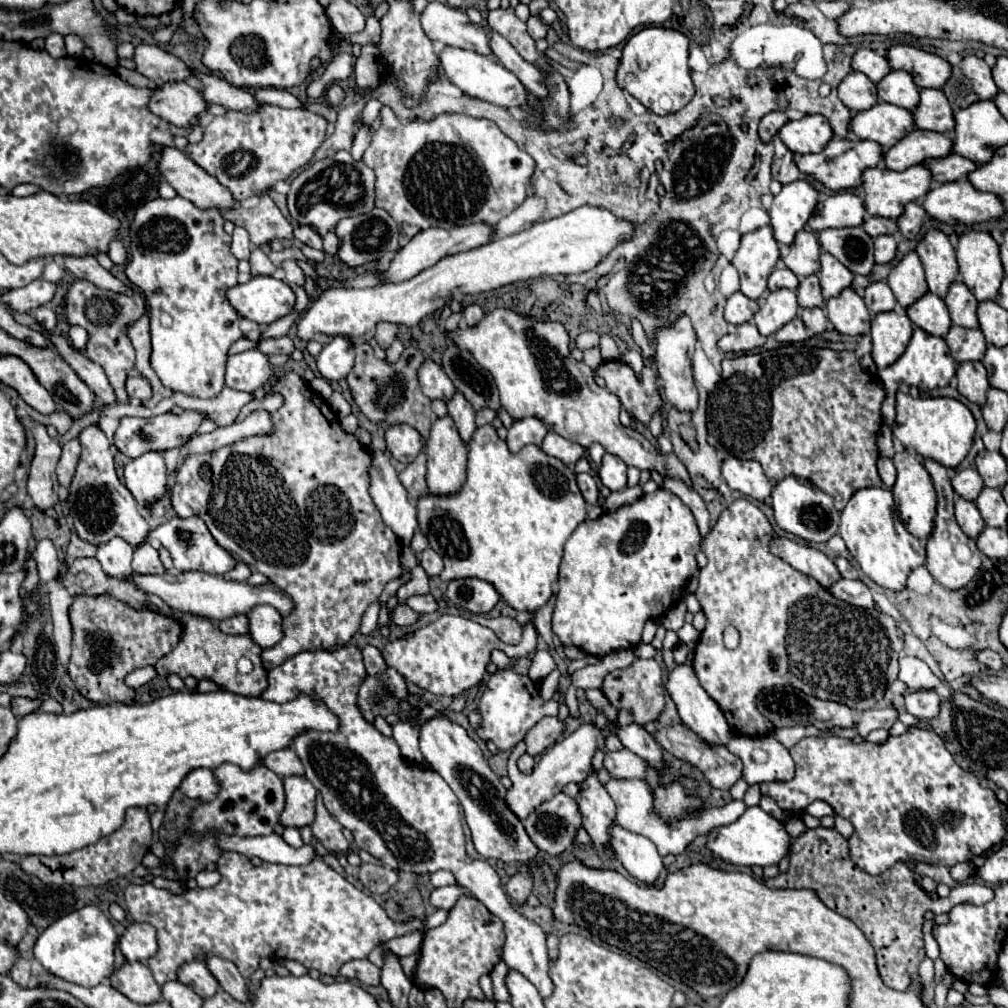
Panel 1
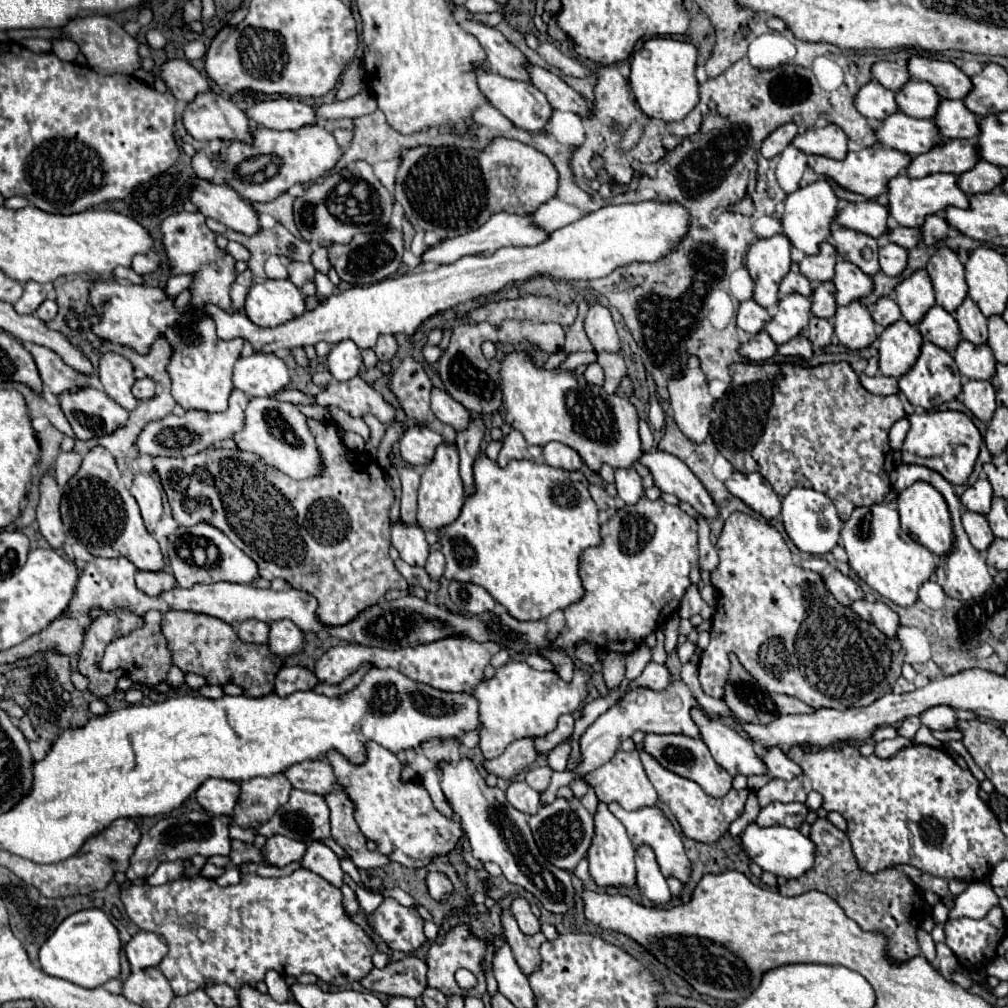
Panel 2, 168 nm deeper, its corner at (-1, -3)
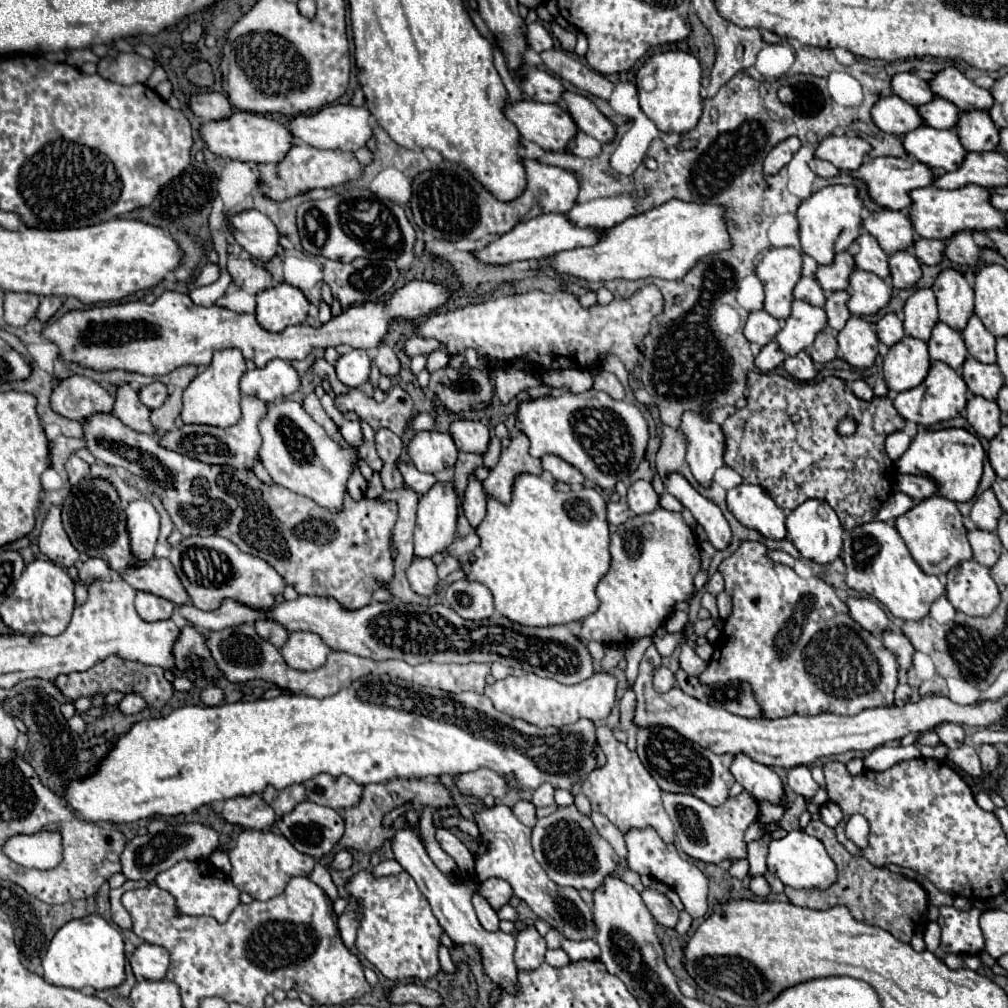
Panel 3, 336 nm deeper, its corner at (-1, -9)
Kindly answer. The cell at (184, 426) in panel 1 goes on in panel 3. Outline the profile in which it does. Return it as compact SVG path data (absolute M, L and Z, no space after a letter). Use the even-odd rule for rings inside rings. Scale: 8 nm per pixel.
M244 395L242 397L242 419L240 423L232 427L208 427L208 425L184 425L182 431L174 429L166 435L160 437L160 445L166 449L172 449L176 453L182 453L190 459L198 459L202 463L214 463L214 465L230 465L234 469L250 471L258 463L258 449L260 449L260 433L258 433L258 423L262 417L266 417L268 403L260 401L258 397Z

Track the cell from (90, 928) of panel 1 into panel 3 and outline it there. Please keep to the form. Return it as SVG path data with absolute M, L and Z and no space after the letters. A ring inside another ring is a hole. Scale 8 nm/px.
M86 915L60 927L42 959L44 979L70 989L112 989L124 983L124 941L122 935L100 915Z

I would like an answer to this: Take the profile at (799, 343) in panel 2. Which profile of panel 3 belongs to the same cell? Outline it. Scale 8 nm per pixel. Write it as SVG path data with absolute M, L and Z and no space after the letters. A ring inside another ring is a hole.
M800 351L794 357L786 357L784 369L798 381L812 381L816 377L816 367L814 361L806 351Z

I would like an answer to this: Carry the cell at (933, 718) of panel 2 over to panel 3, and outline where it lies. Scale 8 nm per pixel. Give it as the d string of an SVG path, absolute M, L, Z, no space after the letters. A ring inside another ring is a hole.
M942 723L936 727L936 735L948 749L956 749L964 743L964 729L956 723Z

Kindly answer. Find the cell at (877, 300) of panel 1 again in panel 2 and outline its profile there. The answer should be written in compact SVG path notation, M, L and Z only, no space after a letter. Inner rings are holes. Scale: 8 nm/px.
M880 297L872 309L872 319L876 323L880 323L882 327L892 325L894 321L898 321L902 317L900 307L894 303L892 297Z

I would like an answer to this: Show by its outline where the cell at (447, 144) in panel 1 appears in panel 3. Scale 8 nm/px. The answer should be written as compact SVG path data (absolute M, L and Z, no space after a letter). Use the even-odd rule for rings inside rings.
M532 159L524 161L528 187L510 203L496 201L462 165L450 165L446 171L424 171L412 183L410 209L414 221L424 233L444 239L482 239L488 233L508 233L518 221L528 221L542 213L568 213L578 197L578 179L560 167L544 165Z

